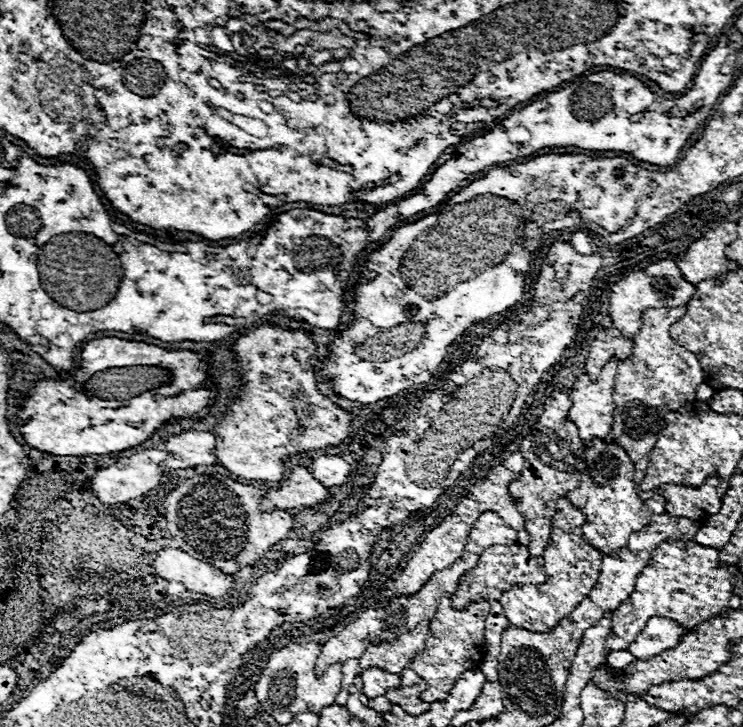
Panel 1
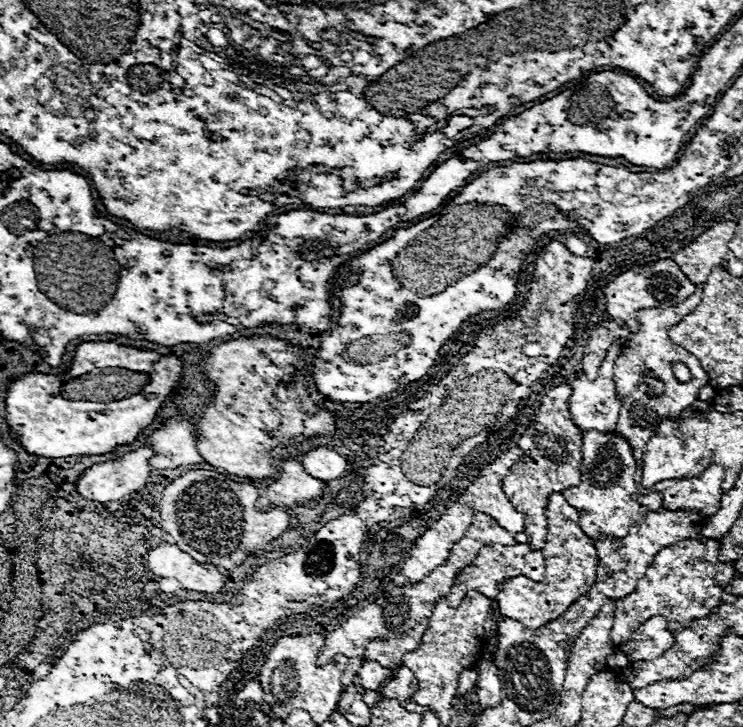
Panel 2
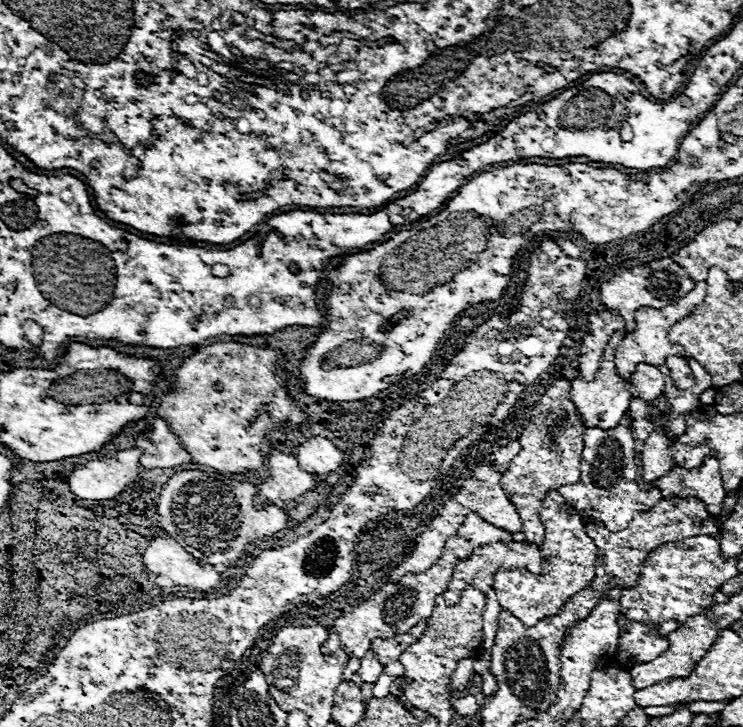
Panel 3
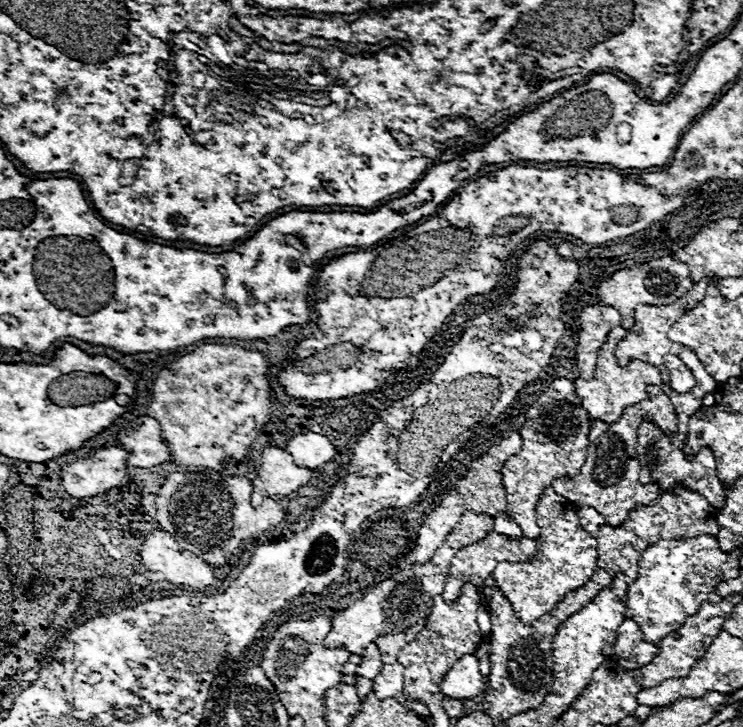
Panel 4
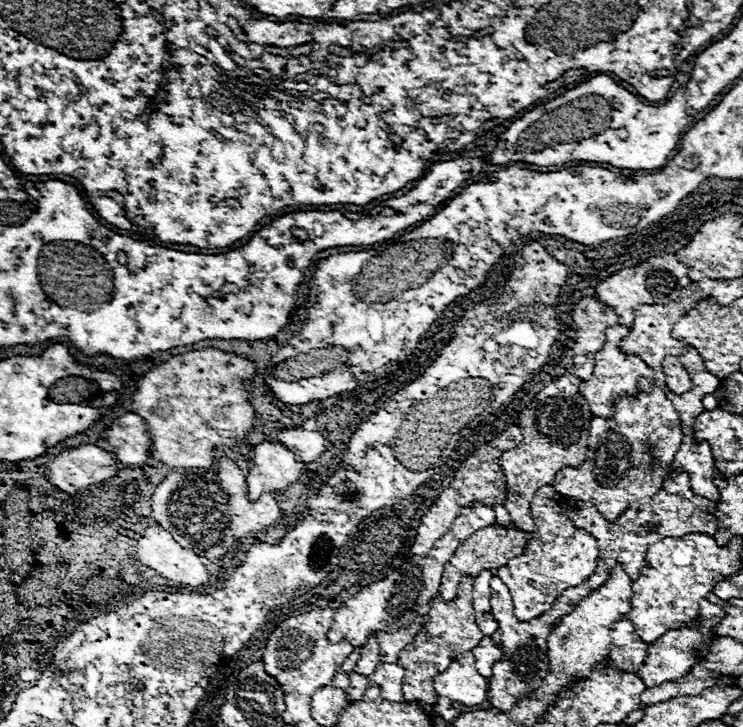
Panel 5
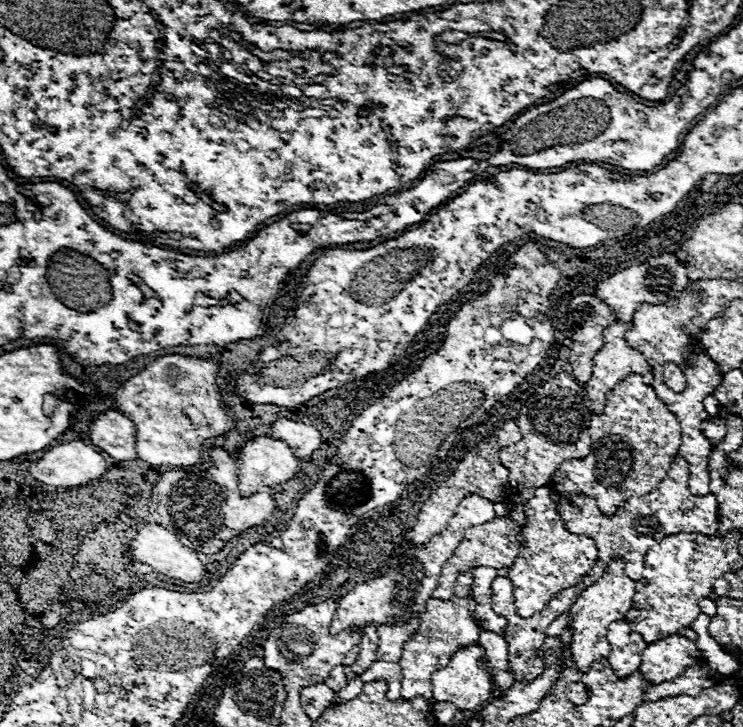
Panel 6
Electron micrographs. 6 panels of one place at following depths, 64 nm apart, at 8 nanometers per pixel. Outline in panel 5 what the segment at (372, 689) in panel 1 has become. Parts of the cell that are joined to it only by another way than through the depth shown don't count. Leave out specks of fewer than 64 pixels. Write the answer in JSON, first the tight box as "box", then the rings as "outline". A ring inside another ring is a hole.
{"box":[354,634,380,676],"outline":[[[370,634],[370,636],[368,636],[368,642],[360,648],[360,660],[356,662],[354,672],[368,676],[368,674],[374,672],[374,668],[376,668],[378,662],[380,662],[380,648],[378,648],[376,636]]]}

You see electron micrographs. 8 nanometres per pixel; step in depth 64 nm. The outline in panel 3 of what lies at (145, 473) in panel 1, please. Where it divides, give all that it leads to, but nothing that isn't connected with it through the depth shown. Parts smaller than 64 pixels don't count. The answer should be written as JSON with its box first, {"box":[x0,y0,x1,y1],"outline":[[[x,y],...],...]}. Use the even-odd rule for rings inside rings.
{"box":[68,448,140,500],"outline":[[[130,448],[130,450],[118,450],[112,456],[104,456],[102,460],[88,460],[84,464],[80,464],[76,470],[72,470],[72,474],[68,476],[68,488],[74,496],[82,498],[82,500],[112,500],[116,498],[126,486],[132,486],[140,474],[140,450]]]}

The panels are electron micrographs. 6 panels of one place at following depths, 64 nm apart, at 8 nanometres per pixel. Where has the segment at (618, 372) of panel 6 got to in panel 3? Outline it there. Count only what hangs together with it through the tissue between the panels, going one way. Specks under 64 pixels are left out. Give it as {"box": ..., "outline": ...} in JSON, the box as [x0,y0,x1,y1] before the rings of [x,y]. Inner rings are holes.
{"box":[570,332,664,428],"outline":[[[624,332],[612,334],[612,338],[608,340],[608,346],[604,348],[604,356],[600,360],[600,368],[596,372],[596,378],[591,382],[585,381],[582,377],[575,378],[571,381],[570,400],[576,404],[576,408],[580,410],[580,416],[584,420],[586,428],[614,428],[622,414],[628,410],[628,404],[632,398],[642,398],[642,400],[654,400],[658,398],[658,394],[664,392],[664,374],[648,364],[640,364],[636,366],[636,372],[630,378],[620,378],[616,374],[616,366],[614,366],[614,352],[616,352],[616,344],[620,344],[620,340],[624,338]]]}

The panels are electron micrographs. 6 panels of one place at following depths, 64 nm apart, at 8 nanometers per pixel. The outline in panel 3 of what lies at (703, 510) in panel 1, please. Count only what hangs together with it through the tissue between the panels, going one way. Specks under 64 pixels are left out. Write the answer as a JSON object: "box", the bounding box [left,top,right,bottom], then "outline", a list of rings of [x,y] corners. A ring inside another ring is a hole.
{"box":[652,456,726,516],"outline":[[[706,456],[702,466],[696,470],[684,470],[676,466],[674,470],[670,470],[670,474],[652,482],[652,486],[660,488],[662,496],[696,496],[706,504],[708,512],[714,516],[718,516],[724,508],[726,490],[722,488],[718,460],[712,456]]]}

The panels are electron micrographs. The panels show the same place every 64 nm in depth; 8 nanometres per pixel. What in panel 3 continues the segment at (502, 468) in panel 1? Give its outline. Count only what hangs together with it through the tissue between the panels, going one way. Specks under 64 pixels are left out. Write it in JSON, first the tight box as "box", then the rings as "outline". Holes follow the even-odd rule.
{"box":[474,440,522,532],"outline":[[[510,440],[506,446],[494,450],[488,460],[484,460],[480,466],[476,466],[478,480],[480,480],[480,508],[474,514],[480,514],[480,518],[488,518],[494,526],[500,526],[508,532],[522,530],[520,516],[516,514],[514,506],[510,504],[506,492],[500,488],[502,472],[508,468],[508,462],[520,452],[518,440]]]}

